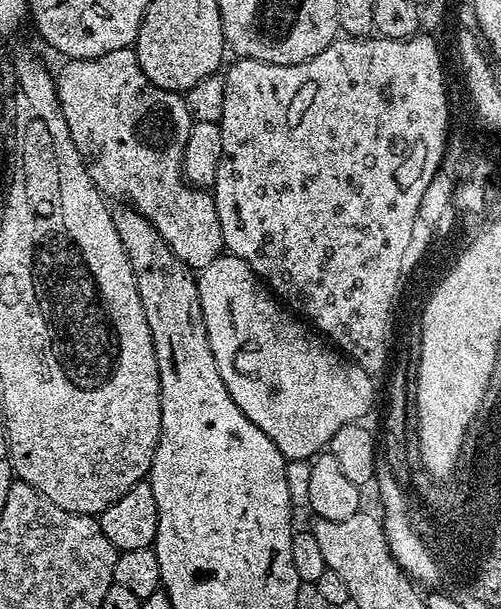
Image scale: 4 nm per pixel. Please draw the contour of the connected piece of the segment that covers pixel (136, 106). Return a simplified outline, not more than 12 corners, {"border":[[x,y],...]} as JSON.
{"border":[[133,47],[56,72],[68,134],[103,196],[192,270],[223,255],[187,184],[192,117]]}

